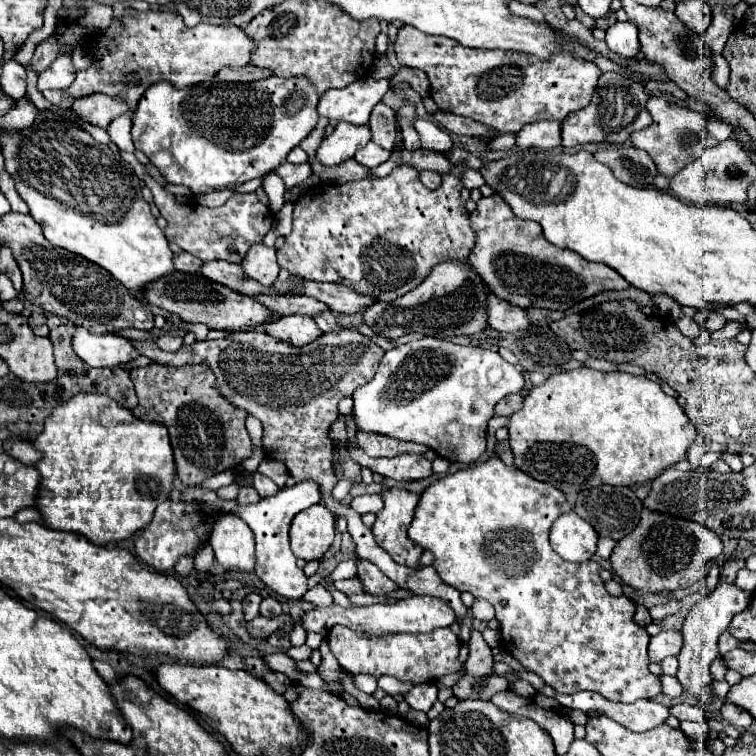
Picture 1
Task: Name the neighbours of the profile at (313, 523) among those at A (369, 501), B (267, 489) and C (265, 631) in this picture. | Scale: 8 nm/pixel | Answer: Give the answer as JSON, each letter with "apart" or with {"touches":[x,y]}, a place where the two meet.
{"A":"apart","B":"apart","C":"apart"}

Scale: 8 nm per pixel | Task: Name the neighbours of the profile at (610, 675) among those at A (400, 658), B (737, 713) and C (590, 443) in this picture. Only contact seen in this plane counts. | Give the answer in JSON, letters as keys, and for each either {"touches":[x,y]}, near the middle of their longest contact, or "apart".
{"A":"apart","B":"apart","C":{"touches":[542,481]}}

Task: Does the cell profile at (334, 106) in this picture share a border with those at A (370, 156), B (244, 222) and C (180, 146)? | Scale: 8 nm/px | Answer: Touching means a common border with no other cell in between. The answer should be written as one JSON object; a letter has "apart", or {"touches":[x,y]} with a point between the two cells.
{"A":"apart","B":"apart","C":{"touches":[316,107]}}

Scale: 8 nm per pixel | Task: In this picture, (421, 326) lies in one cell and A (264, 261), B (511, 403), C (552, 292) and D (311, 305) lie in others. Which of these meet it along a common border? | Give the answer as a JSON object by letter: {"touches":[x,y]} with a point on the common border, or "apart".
{"A":"apart","B":"apart","C":{"touches":[479,275]},"D":"apart"}

